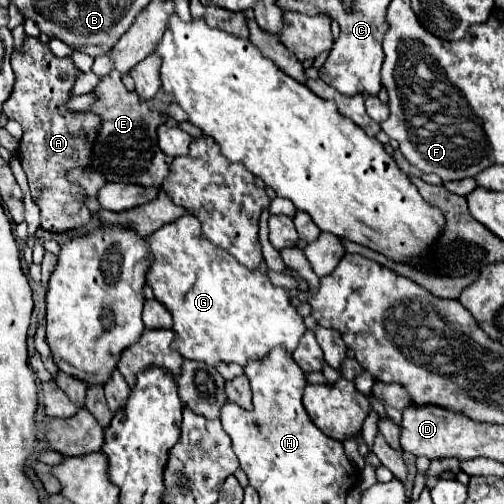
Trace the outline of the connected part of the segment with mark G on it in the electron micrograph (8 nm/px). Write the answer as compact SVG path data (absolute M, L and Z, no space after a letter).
M183 215L175 223L161 227L149 237L149 245L155 255L155 263L147 273L147 285L153 287L155 299L163 301L171 311L173 331L177 333L173 345L185 359L197 359L209 365L223 361L245 367L247 361L263 359L279 345L285 347L287 353L293 353L299 339L307 333L301 315L291 305L289 291L285 287L275 287L259 269L251 271L235 261L225 249L211 245L211 241L201 233L201 223L195 215Z

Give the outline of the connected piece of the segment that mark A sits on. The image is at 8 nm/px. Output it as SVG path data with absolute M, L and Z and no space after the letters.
M25 37L21 51L13 51L11 67L17 79L11 97L3 105L3 113L23 125L25 135L19 145L19 161L29 179L31 197L41 209L41 227L57 233L79 229L89 223L91 213L83 205L83 193L73 183L67 183L65 173L71 167L89 165L91 141L95 141L99 127L99 119L89 111L71 113L63 107L65 101L69 101L69 89L73 87L79 69L69 57L55 57L51 49L43 47L35 37Z

